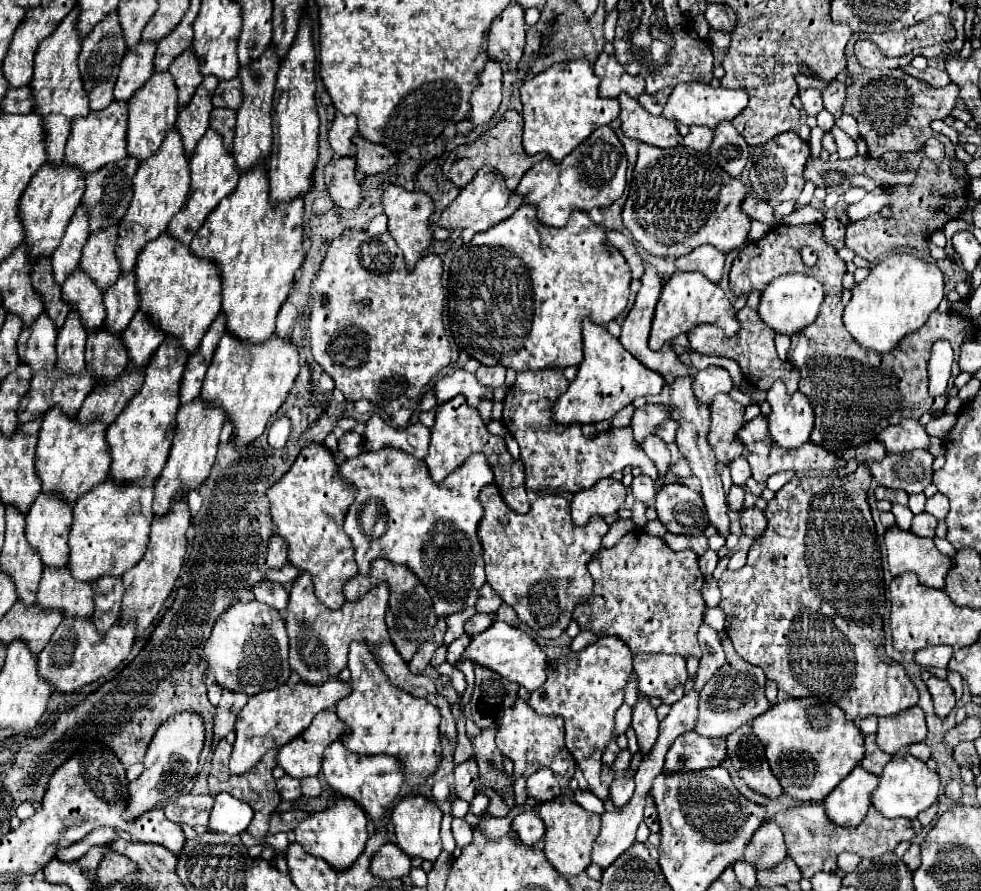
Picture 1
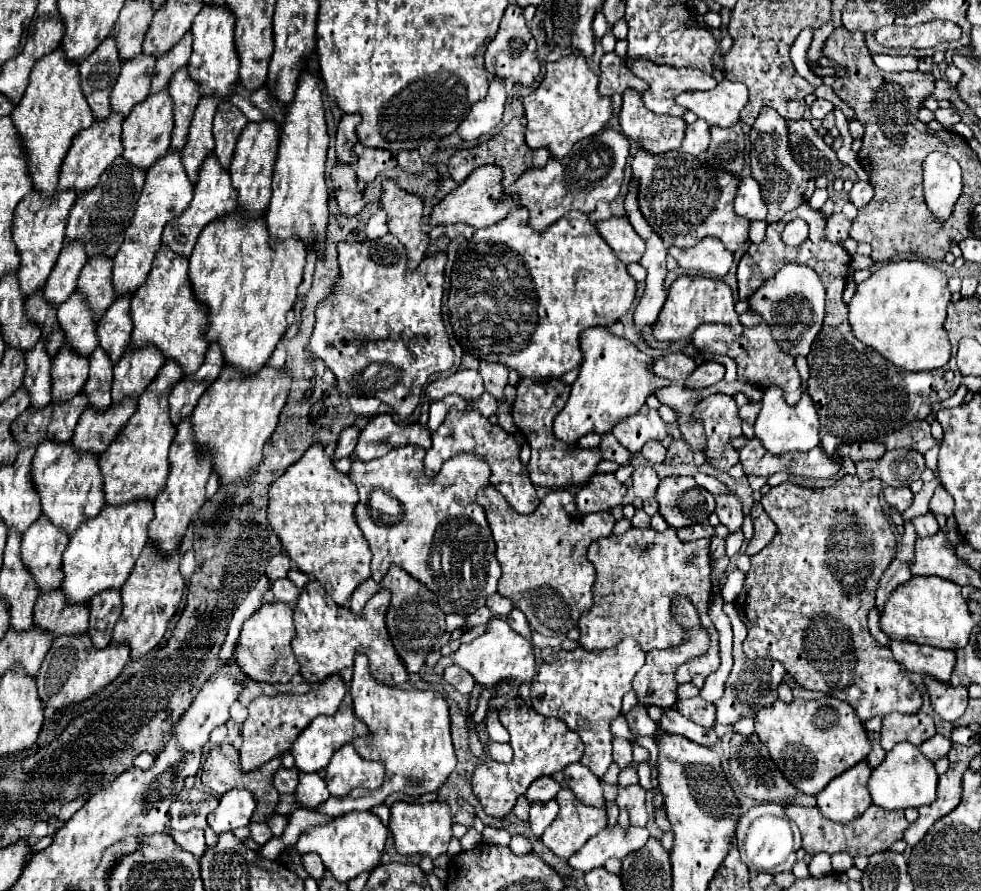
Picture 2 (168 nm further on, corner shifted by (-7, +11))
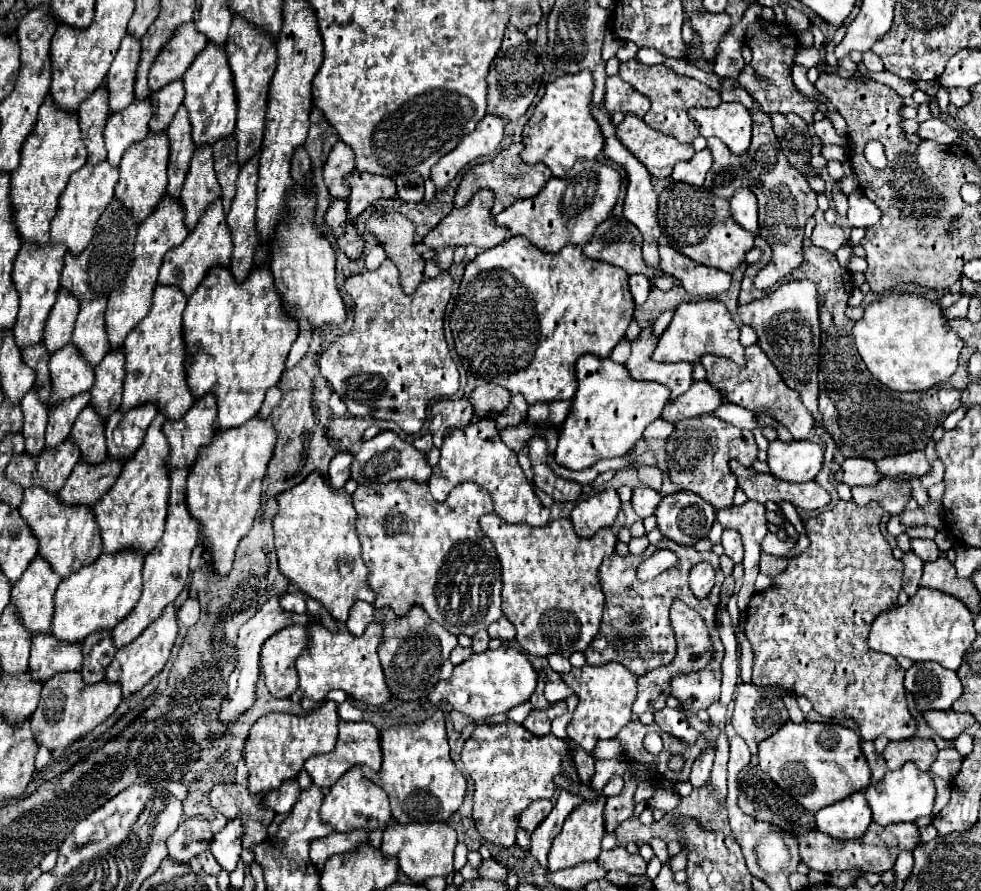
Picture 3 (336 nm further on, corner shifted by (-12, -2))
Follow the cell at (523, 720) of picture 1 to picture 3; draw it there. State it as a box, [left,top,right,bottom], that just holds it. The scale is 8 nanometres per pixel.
[462,720,568,846]

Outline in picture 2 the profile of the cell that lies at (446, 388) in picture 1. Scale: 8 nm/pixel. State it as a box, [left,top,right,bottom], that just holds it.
[427,371,483,401]

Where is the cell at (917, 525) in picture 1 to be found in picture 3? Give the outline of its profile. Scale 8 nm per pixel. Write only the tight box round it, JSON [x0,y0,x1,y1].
[912,538,940,562]

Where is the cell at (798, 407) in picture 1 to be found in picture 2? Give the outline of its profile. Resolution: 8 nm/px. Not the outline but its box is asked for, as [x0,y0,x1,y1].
[755,389,819,457]

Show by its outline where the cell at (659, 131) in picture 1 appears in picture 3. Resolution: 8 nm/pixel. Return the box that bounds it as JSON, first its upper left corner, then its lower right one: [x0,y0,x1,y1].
[616,114,694,178]

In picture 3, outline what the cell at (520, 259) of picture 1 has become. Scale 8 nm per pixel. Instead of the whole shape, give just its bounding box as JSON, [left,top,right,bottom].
[450,236,634,404]

